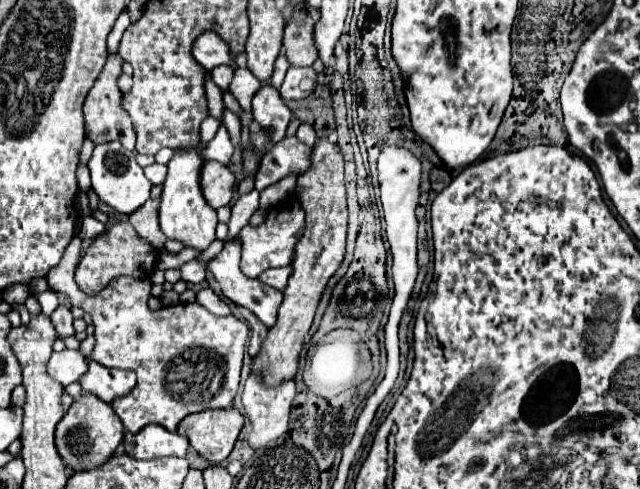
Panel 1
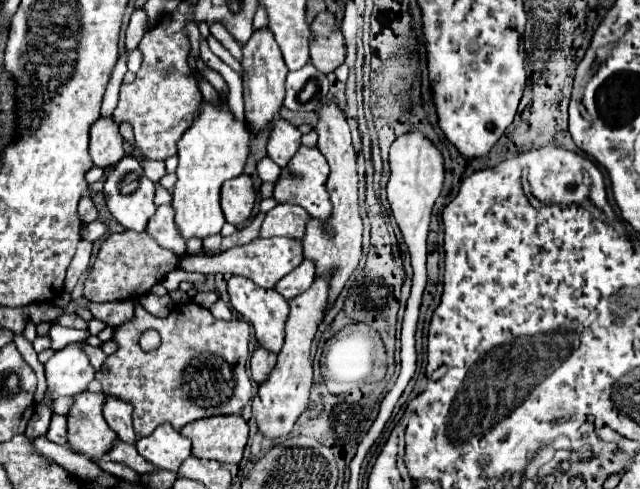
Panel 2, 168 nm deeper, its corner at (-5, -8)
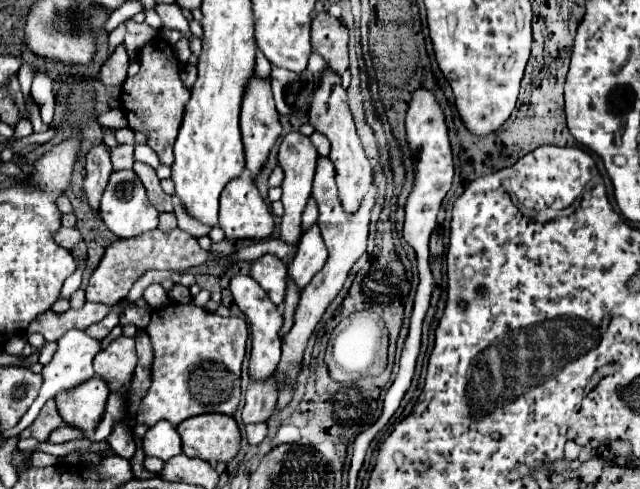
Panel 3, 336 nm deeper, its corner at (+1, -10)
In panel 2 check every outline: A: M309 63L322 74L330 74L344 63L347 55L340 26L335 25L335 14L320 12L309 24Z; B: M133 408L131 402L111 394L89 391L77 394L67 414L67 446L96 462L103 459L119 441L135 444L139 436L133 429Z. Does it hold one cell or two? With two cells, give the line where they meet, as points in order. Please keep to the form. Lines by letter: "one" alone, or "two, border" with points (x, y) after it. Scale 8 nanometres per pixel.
A: one
B: two, border (105, 393), (101, 414), (119, 440)

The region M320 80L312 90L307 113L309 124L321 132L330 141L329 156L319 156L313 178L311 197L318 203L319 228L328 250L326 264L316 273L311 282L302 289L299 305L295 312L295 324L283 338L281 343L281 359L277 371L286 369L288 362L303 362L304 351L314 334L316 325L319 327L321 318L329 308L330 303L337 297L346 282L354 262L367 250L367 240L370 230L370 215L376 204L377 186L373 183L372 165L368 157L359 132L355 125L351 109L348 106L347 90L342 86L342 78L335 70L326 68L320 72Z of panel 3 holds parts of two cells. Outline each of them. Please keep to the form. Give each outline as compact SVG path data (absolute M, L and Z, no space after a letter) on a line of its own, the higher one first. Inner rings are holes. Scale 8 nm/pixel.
M326 65L326 68L320 72L319 78L315 89L311 92L312 97L309 101L308 110L306 110L307 116L309 117L309 124L330 141L331 149L327 158L330 158L336 167L336 185L339 197L343 203L344 211L353 214L357 207L360 207L362 197L373 184L373 167L369 158L366 157L355 120L350 113L348 96L346 96L347 90L342 86L341 76Z
M319 156L313 178L311 197L314 197L316 203L318 203L319 218L317 218L317 222L319 222L319 228L329 255L326 264L316 273L311 282L302 289L299 305L295 312L295 324L281 343L282 354L277 371L286 369L283 366L288 366L288 362L296 362L296 358L300 363L303 362L308 341L314 336L312 334L314 328L316 328L316 325L320 326L321 318L326 313L326 309L337 297L338 292L342 290L354 262L366 253L368 232L370 232L368 229L371 219L370 212L376 204L376 190L377 186L373 183L365 196L362 197L360 207L357 207L356 212L348 214L347 211L344 211L343 203L339 197L336 185L336 167L330 158Z

